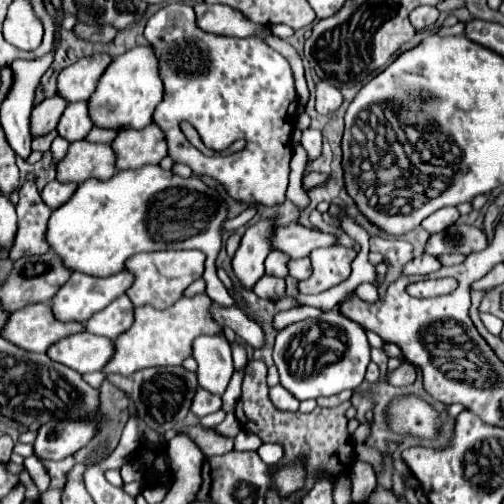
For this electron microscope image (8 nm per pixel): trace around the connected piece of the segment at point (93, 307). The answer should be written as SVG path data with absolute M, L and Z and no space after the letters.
M74 272L50 300L52 314L58 322L84 324L92 314L122 296L130 284L132 276L128 272L118 272L106 280L90 280L90 276L82 276L82 272Z

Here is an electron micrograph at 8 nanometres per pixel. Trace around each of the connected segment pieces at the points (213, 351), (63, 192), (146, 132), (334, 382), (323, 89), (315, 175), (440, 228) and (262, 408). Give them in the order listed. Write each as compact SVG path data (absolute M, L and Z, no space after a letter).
M224 332L214 336L198 336L192 344L192 356L198 362L198 384L208 392L222 396L234 372L230 344L224 338Z
M58 180L50 182L44 186L44 190L40 192L44 204L50 208L50 210L56 210L58 206L62 206L64 202L70 200L70 196L74 194L76 190L76 184L62 184Z
M156 124L142 130L124 128L112 140L118 170L136 170L144 164L158 164L166 156L166 140Z
M332 308L322 312L320 318L308 318L282 328L276 336L272 358L280 372L280 384L294 398L308 400L358 388L370 364L370 344L364 326Z
M320 82L316 86L316 110L320 114L332 114L336 112L340 106L342 106L344 98L340 94L338 88L326 84L326 82Z
M306 172L304 178L302 178L302 186L304 190L310 190L314 186L320 186L324 182L324 176L320 172Z
M440 208L438 212L430 214L422 222L422 228L428 234L438 234L438 232L444 232L446 228L450 228L452 224L456 224L456 220L458 220L458 210L456 208Z
M250 360L248 366L246 366L246 376L244 376L244 384L242 384L242 396L240 396L238 404L236 404L236 418L238 418L238 422L242 426L242 430L254 432L256 436L262 438L262 442L278 442L278 444L282 444L284 446L284 452L286 452L284 458L282 458L282 462L292 460L294 456L300 456L300 454L308 456L308 462L310 462L308 464L308 468L310 468L308 470L308 488L314 486L314 482L316 482L318 476L320 478L326 478L332 486L336 486L338 484L338 476L340 474L346 474L350 470L350 466L352 466L352 460L354 460L354 446L350 442L350 432L346 428L346 424L348 424L346 410L348 410L350 402L344 402L344 404L340 404L336 408L314 408L310 414L282 412L282 410L274 408L274 404L268 398L266 370L268 368L266 368L266 364L262 360L258 360L258 362Z

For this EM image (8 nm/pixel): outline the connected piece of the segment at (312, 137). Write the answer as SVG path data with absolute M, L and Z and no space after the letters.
M306 128L302 132L302 146L306 148L308 158L320 156L320 152L322 152L322 132L320 130L312 130L312 128Z

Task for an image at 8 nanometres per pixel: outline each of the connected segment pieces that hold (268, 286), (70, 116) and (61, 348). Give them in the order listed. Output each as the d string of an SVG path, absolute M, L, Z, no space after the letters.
M262 276L262 280L254 286L254 292L258 298L270 300L270 302L278 302L288 296L284 278L274 278L274 276Z
M78 102L78 104L70 104L56 130L58 130L58 136L62 136L64 140L68 142L74 142L74 140L82 140L88 132L90 132L92 124L90 124L90 118L88 118L88 112L86 112L86 102Z
M78 332L54 342L46 354L54 362L66 364L68 368L80 374L88 374L88 372L102 370L106 366L106 362L114 354L114 344L104 336Z

